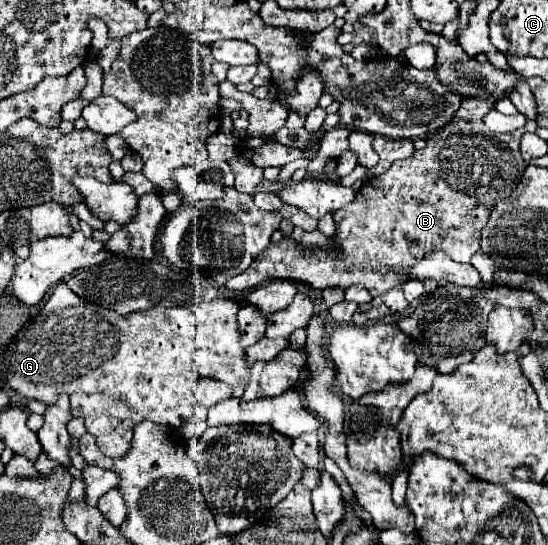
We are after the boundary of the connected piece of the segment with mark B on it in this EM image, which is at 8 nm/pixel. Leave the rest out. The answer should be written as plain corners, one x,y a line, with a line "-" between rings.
465,97
461,101
459,111
451,117
447,125
443,125
439,131
435,131
429,139
425,149
413,151
409,159
395,161
383,175
369,179
359,191
355,201
341,207
335,213
337,221
337,233
335,239
343,247
345,255
329,255
325,253
325,259
319,259
319,251
303,249
295,241
281,239
279,243
271,243
265,253
253,263
253,267
233,279
227,281
227,289
231,291
245,291
259,281
265,279
291,279
299,283
307,283
313,289
327,289
327,287
341,287
347,289
355,283
365,285
371,297
377,297
393,287
401,287
409,281
409,275
429,251
441,249
449,253
455,261
471,261
473,253
481,249
481,231
489,223
489,215
495,209
499,201
505,201
511,197
511,193
517,189
521,175
525,171
525,161
519,151
519,139
525,133
513,131
509,135
497,135
485,129
483,117
493,109
491,97

